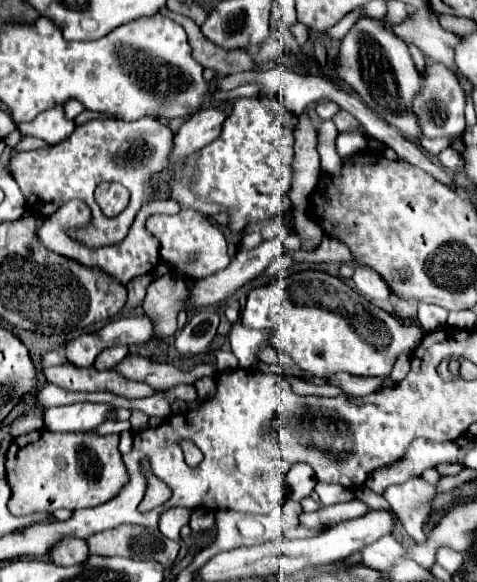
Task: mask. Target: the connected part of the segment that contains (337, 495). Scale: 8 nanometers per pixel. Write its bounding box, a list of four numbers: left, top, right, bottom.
[315,483,355,505]

